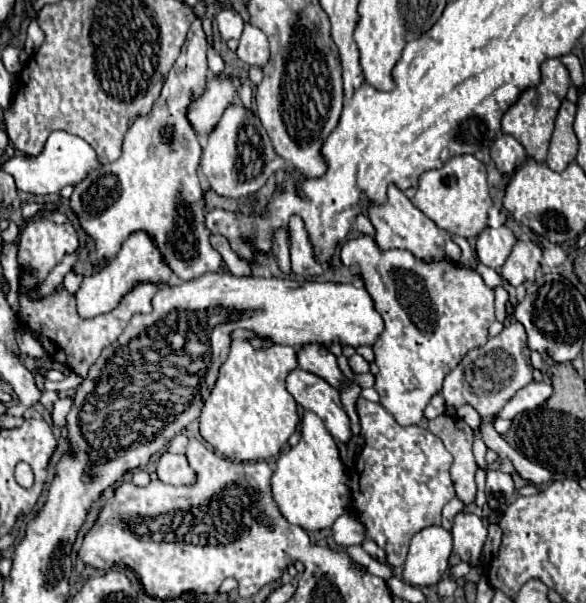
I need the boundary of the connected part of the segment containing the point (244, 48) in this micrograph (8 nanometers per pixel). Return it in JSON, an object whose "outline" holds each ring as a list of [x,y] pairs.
{"outline":[[[249,22],[245,24],[245,30],[239,38],[239,48],[237,48],[237,56],[247,62],[247,64],[257,64],[257,66],[265,66],[269,60],[269,42],[267,36],[251,26]]]}

